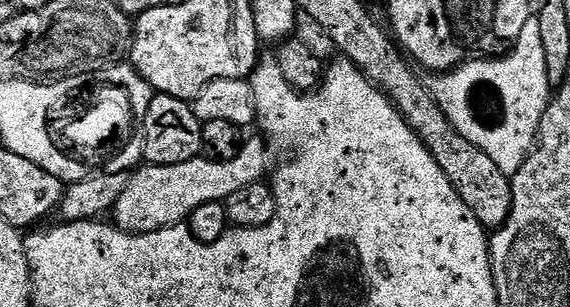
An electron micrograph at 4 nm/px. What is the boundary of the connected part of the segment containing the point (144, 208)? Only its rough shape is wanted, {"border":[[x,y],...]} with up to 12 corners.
{"border":[[265,139],[232,162],[146,164],[112,210],[132,234],[185,225],[271,167]]}

